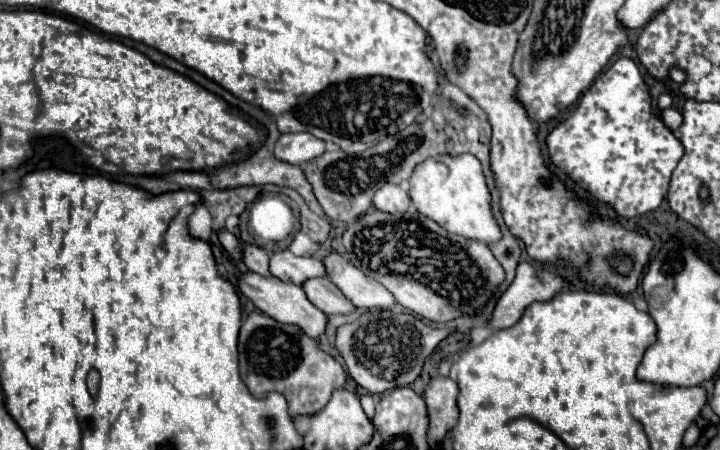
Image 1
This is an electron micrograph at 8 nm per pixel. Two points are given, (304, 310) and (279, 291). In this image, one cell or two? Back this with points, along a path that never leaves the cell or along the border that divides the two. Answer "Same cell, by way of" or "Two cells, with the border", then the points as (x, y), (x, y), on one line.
Same cell, by way of (288, 306)

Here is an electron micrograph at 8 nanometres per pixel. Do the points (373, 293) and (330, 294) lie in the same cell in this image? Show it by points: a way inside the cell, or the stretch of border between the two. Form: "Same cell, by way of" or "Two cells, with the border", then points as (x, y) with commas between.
Two cells, with the border (326, 276), (341, 290), (345, 298), (348, 298), (356, 306), (357, 310)

